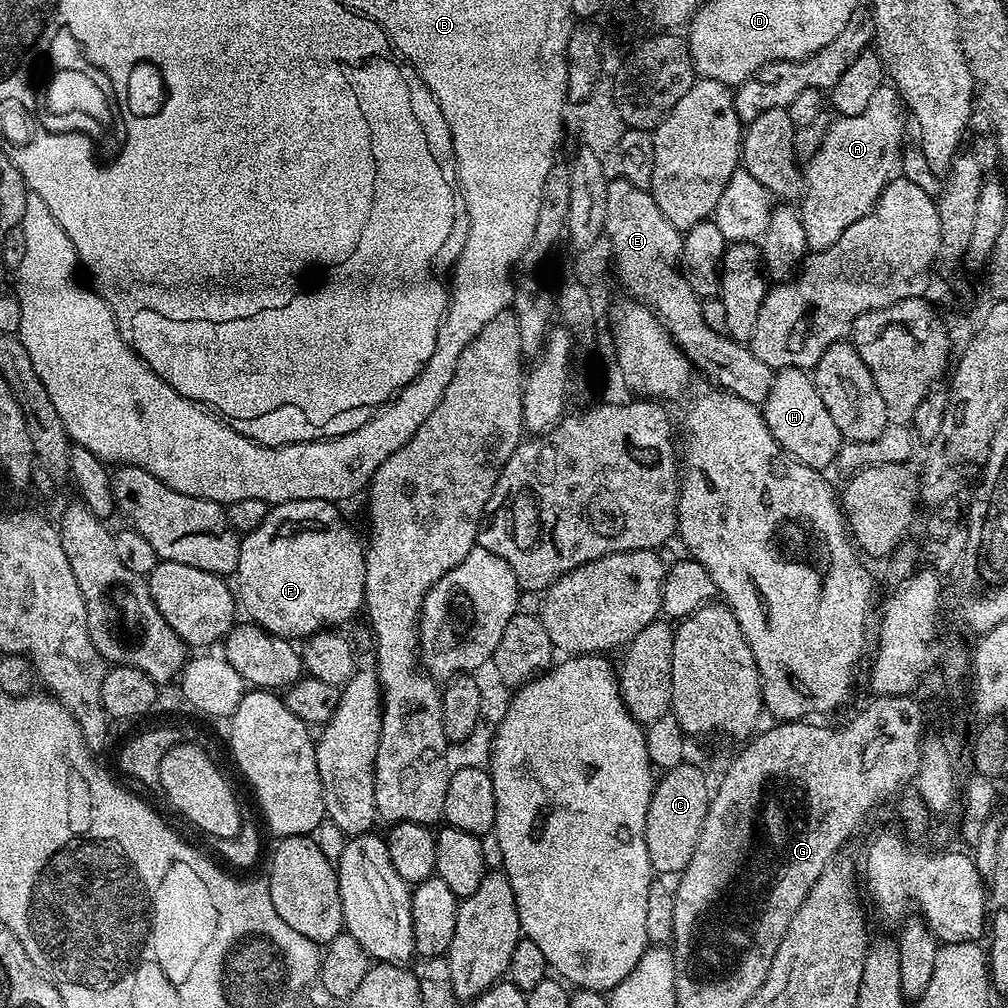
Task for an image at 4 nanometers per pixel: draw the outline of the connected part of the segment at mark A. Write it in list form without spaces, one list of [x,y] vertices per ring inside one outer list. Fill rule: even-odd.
[[[881,86],[874,90],[870,106],[866,106],[862,114],[840,116],[829,123],[820,148],[807,161],[802,172],[806,187],[798,211],[811,251],[821,252],[834,246],[834,242],[838,242],[838,238],[858,222],[858,218],[876,205],[885,184],[894,175],[892,167],[904,144],[904,120],[900,112],[902,101],[896,89]]]

